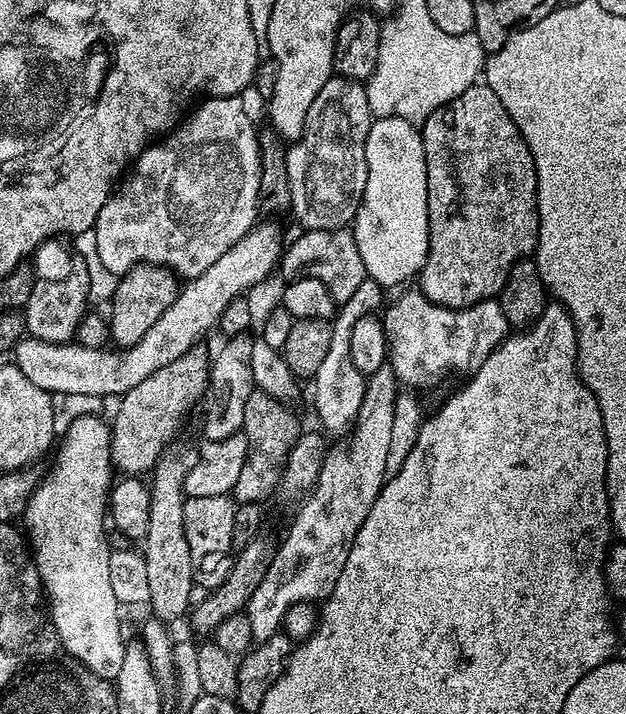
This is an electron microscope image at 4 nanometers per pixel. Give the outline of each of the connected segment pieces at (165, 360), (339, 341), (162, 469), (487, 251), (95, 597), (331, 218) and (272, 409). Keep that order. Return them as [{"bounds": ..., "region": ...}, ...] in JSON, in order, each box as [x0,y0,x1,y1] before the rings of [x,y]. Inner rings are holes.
[{"bounds":[14,223,282,398],"region":[[[257,223],[244,235],[214,266],[202,270],[202,274],[191,277],[188,284],[177,291],[174,302],[142,334],[142,338],[134,346],[123,350],[111,350],[107,347],[91,348],[79,342],[67,344],[51,344],[46,340],[22,338],[14,349],[14,363],[18,370],[34,386],[46,390],[49,394],[90,394],[103,398],[119,398],[124,393],[134,390],[138,382],[150,378],[154,370],[162,370],[162,366],[170,366],[174,358],[180,358],[189,350],[197,347],[200,340],[211,328],[215,329],[220,322],[220,315],[232,300],[244,296],[255,284],[260,284],[271,272],[277,271],[282,255],[280,232],[272,224]]]},{"bounds":[310,278,386,437],"region":[[[365,278],[362,286],[354,290],[353,296],[346,298],[346,302],[339,305],[331,321],[332,333],[326,359],[323,360],[322,366],[318,366],[316,375],[310,380],[312,404],[316,407],[317,418],[320,419],[321,426],[319,427],[325,433],[333,432],[334,435],[343,437],[351,433],[352,426],[356,423],[358,406],[362,404],[364,397],[366,377],[355,369],[354,362],[350,359],[350,330],[354,330],[354,322],[358,322],[358,318],[373,315],[377,311],[375,308],[380,303],[379,308],[385,303],[384,296],[386,296],[385,289],[381,288],[378,282]]]},{"bounds":[142,448,197,622],"region":[[[188,448],[172,451],[165,451],[151,473],[150,530],[142,541],[142,555],[150,578],[148,604],[150,609],[152,608],[151,615],[161,622],[176,620],[183,612],[185,615],[194,600],[190,547],[186,542],[186,530],[183,529],[183,504],[186,499],[184,495],[186,474],[196,463],[197,453],[193,449],[191,452]]]},{"bounds":[418,82,540,308],"region":[[[483,82],[472,84],[443,108],[434,110],[422,125],[422,135],[424,137],[424,157],[426,158],[426,178],[428,179],[429,252],[418,277],[419,291],[431,303],[450,308],[470,307],[483,300],[499,297],[513,266],[519,260],[531,257],[536,250],[540,219],[538,218],[538,206],[536,205],[536,167],[534,166],[534,158],[530,154],[518,126],[514,126],[510,114],[506,114],[506,106],[502,106],[502,102],[498,102],[498,94],[494,94],[494,90],[490,90],[490,86]]]},{"bounds":[22,414,126,682],"region":[[[100,414],[80,417],[62,436],[52,469],[36,485],[24,507],[22,524],[62,646],[91,672],[115,682],[118,670],[122,670],[126,639],[120,633],[122,605],[114,598],[110,583],[112,550],[108,546],[106,513],[114,469],[112,430],[103,418]]]},{"bounds":[288,74,373,232],"region":[[[333,74],[326,86],[318,90],[318,98],[310,102],[310,110],[306,114],[300,139],[288,148],[288,177],[292,195],[290,212],[300,219],[301,229],[309,232],[334,230],[348,228],[353,223],[363,190],[366,189],[366,138],[370,134],[373,119],[365,85],[359,80],[351,80],[345,76]]]},{"bounds":[232,388,302,503],"region":[[[256,388],[250,392],[244,409],[242,429],[247,438],[246,462],[243,463],[232,491],[237,503],[261,503],[277,491],[284,462],[302,434],[297,418],[287,408],[289,407],[283,401],[274,399],[266,391]]]}]

